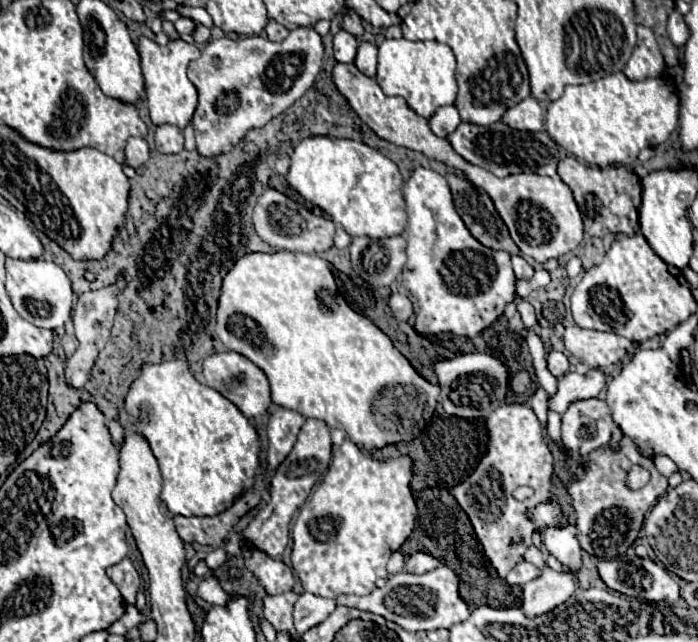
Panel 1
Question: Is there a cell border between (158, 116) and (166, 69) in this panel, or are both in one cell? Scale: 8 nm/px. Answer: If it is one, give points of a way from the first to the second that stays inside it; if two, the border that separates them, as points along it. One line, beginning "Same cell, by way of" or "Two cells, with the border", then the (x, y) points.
Same cell, by way of (156, 93)

